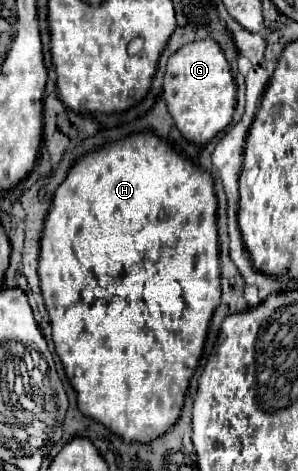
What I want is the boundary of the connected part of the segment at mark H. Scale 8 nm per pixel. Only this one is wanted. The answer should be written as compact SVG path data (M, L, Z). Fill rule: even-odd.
M134 133L126 139L86 153L70 167L64 183L56 189L56 199L52 199L52 211L44 223L44 235L40 239L38 263L40 289L52 325L52 341L64 365L66 377L78 393L80 411L90 419L106 425L124 441L148 443L168 431L176 423L176 417L180 417L190 377L202 357L210 317L220 303L220 243L216 229L216 209L218 201L212 175L196 167L188 157L182 157L168 141L154 133Z

